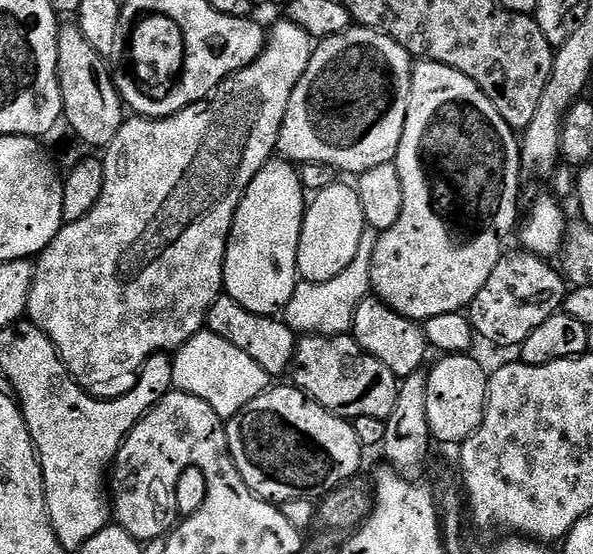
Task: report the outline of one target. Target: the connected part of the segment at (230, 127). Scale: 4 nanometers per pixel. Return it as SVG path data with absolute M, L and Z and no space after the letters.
M281 20L266 38L264 51L246 68L242 68L237 74L232 74L221 86L216 87L208 97L196 102L193 106L186 107L169 118L142 118L129 117L118 128L118 136L103 151L104 183L102 184L102 196L98 196L98 204L90 208L82 220L65 222L60 227L58 236L50 240L50 244L35 259L36 275L32 281L30 296L28 297L27 317L42 332L46 332L48 339L56 345L61 360L75 378L76 383L88 391L94 398L107 400L116 398L122 393L120 378L127 374L135 375L146 364L146 360L155 354L175 352L185 346L194 335L205 329L208 320L208 309L214 300L218 300L224 293L224 257L228 247L228 237L232 231L232 221L236 215L238 204L250 188L250 180L258 176L258 172L277 153L280 141L280 129L282 120L286 116L286 108L290 104L290 96L302 80L306 68L312 59L314 40L298 24L287 20Z

